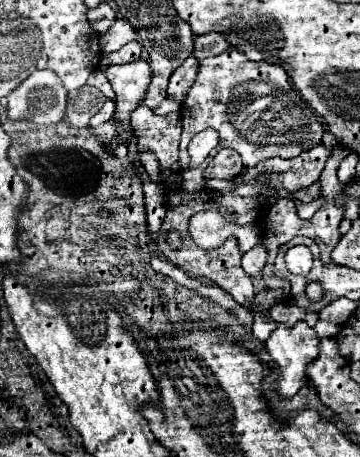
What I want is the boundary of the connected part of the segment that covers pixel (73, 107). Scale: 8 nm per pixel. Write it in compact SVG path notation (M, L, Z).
M82 85L80 89L68 93L68 107L64 121L70 123L72 127L86 127L90 117L96 115L104 103L106 103L104 93L100 93L96 87Z

